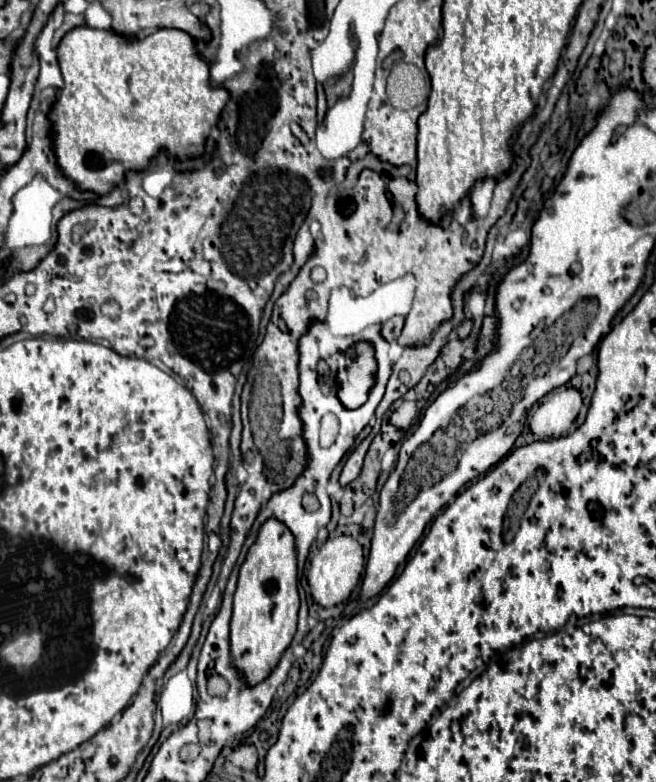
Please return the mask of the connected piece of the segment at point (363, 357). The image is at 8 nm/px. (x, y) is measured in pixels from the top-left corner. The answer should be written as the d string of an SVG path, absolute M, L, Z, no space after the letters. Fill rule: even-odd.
M359 343L359 345L355 345L355 355L349 357L347 369L337 375L337 383L341 385L341 389L339 389L339 399L341 399L341 403L343 403L347 409L357 409L357 407L361 407L361 405L367 401L367 393L369 393L369 389L371 389L373 383L375 383L375 381L373 381L375 371L377 371L377 363L375 363L371 345L369 345L369 343Z

